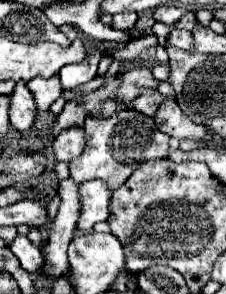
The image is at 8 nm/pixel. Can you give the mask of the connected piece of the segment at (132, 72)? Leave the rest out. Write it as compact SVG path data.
M132 67L124 73L120 73L118 79L120 79L120 85L116 91L116 101L126 101L126 103L132 103L138 97L140 87L156 89L156 85L158 85L158 79L152 77L148 67Z

